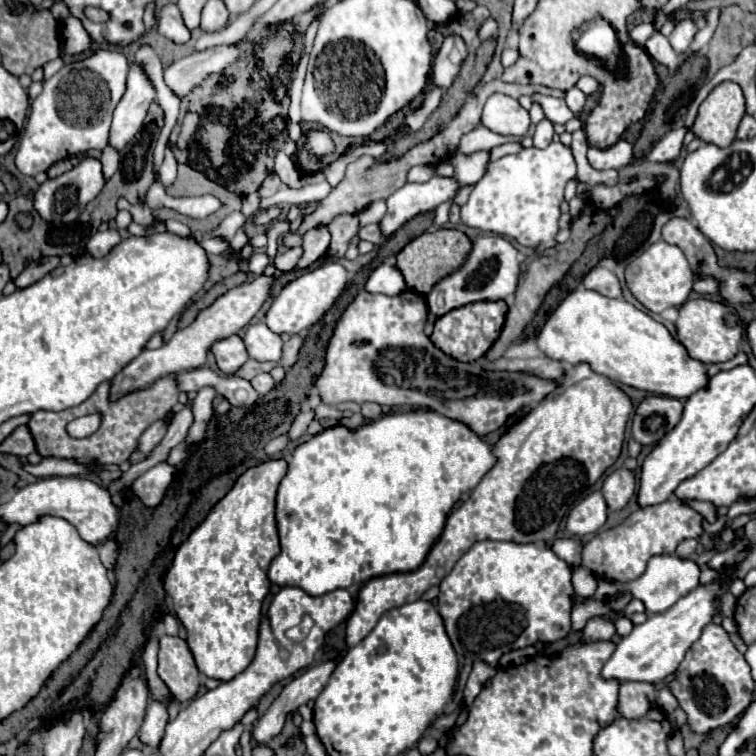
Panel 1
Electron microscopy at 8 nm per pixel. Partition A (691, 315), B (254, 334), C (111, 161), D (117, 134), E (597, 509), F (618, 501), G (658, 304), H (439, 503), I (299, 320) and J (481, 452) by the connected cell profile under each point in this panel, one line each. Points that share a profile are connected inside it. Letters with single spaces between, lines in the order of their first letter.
A
B
C
D
E
F
G
H J
I

